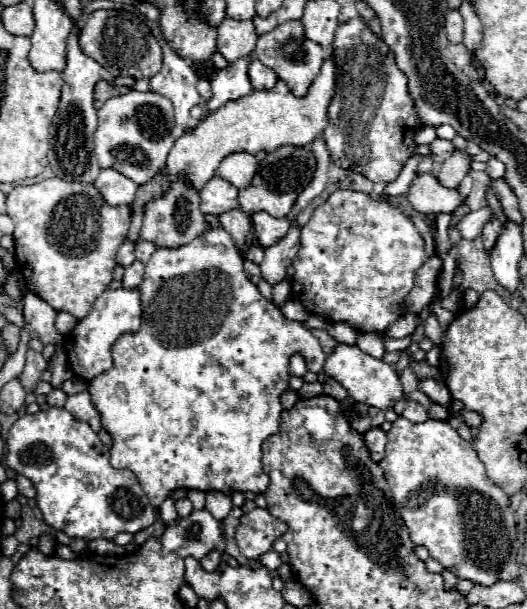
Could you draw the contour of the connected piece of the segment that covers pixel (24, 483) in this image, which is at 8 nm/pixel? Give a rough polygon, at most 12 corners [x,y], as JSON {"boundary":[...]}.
{"boundary":[[16,476],[18,492],[34,498],[36,490],[28,478]]}

